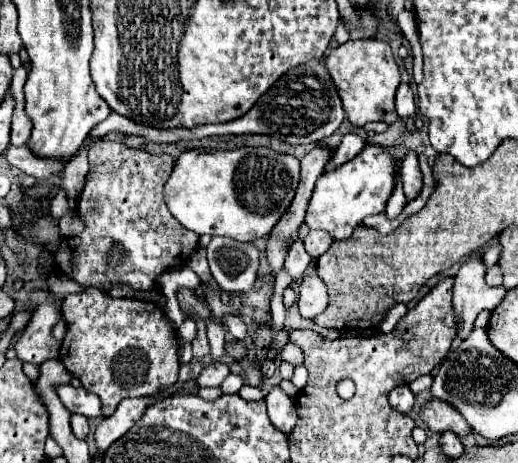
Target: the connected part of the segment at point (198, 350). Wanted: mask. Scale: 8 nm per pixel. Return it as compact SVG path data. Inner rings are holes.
M193 319L199 325L199 335L193 341L193 357L205 357L209 353L209 341L207 341L207 331L205 331L205 323L201 319Z

